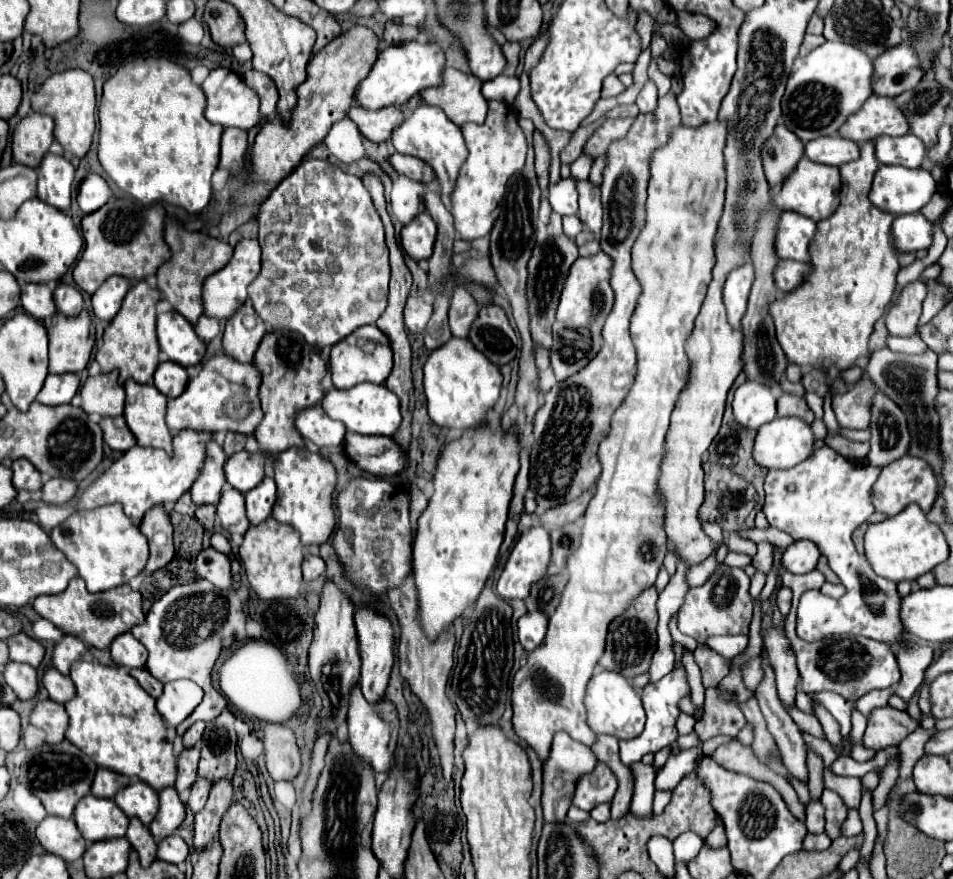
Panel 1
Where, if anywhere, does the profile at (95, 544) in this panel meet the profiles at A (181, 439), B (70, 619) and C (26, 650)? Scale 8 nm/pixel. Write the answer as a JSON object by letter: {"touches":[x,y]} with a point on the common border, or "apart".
{"A":{"touches":[108,504]},"B":{"touches":[98,591]},"C":"apart"}

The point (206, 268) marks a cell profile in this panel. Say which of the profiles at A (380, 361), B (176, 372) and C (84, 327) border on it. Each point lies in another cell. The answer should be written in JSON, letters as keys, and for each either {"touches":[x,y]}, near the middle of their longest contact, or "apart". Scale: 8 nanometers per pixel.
{"A":"apart","B":"apart","C":"apart"}

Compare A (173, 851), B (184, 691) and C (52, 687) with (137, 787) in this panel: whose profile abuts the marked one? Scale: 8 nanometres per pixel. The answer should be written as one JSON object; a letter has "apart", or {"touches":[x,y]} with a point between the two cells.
{"A":"apart","B":"apart","C":"apart"}

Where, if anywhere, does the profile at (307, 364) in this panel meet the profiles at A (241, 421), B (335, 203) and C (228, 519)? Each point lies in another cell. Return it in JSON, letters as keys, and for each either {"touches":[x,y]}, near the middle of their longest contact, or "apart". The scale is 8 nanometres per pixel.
{"A":{"touches":[258,395]},"B":{"touches":[301,338]},"C":"apart"}

